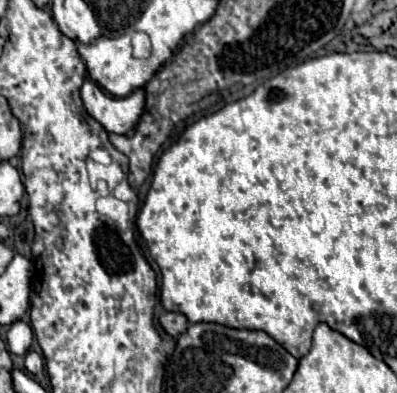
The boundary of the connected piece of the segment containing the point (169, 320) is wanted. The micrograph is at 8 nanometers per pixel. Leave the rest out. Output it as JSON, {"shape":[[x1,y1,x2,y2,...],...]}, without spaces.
{"shape":[[164,313,164,315,160,317,160,325,166,329,168,335,178,337,178,335,182,335,182,333,186,331,188,319,186,319,184,313]]}

